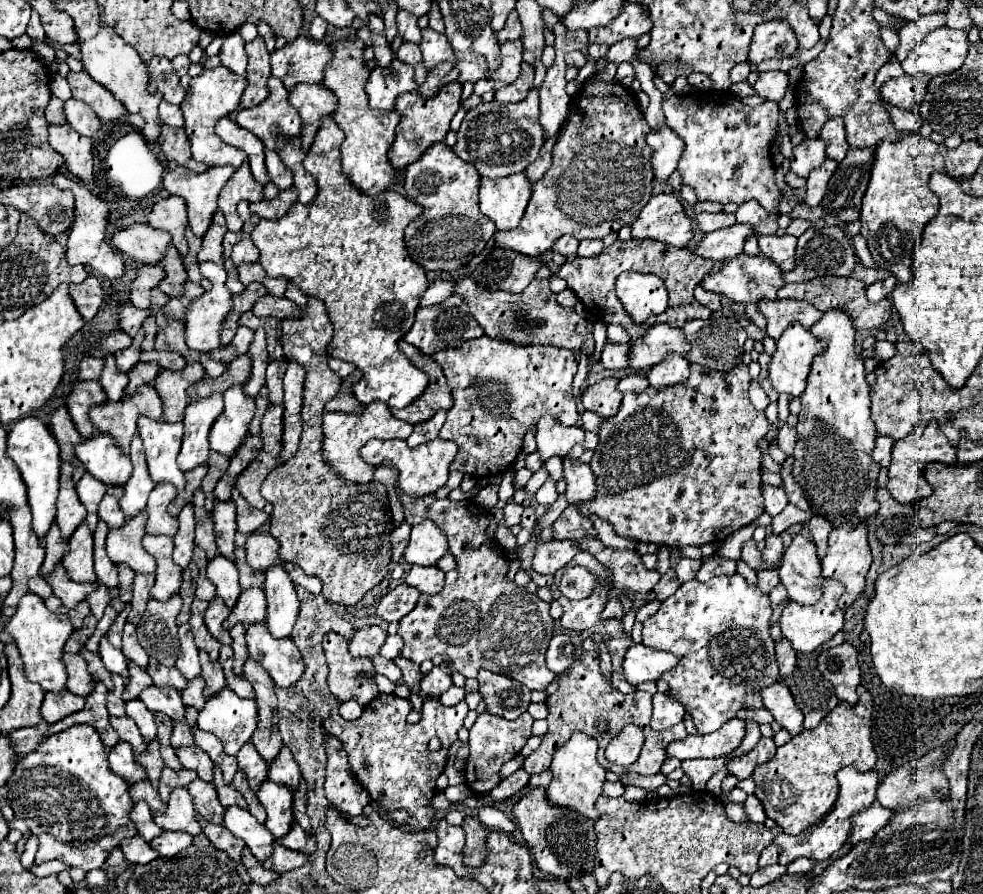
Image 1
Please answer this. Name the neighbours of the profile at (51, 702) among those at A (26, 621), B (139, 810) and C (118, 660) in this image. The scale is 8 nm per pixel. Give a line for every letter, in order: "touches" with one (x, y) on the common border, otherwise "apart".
A: touches (55, 693)
B: apart
C: apart

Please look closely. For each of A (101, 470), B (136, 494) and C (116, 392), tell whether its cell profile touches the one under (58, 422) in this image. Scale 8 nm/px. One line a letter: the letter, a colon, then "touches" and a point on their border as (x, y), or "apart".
A: touches (74, 448)
B: apart
C: apart

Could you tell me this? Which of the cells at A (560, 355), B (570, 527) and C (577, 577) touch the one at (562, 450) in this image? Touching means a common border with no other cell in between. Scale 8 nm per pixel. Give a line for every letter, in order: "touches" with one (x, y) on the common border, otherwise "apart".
A: touches (554, 416)
B: apart
C: apart

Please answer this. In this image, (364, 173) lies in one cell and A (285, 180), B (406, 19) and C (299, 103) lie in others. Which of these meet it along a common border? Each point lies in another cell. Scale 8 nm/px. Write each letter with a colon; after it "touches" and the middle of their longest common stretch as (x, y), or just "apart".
A: apart
B: apart
C: touches (335, 95)

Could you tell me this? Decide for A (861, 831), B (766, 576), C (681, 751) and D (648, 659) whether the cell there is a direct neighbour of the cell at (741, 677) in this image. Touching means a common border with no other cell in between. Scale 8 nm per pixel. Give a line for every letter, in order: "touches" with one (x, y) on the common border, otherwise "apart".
A: apart
B: touches (759, 590)
C: touches (716, 729)
D: touches (665, 651)

